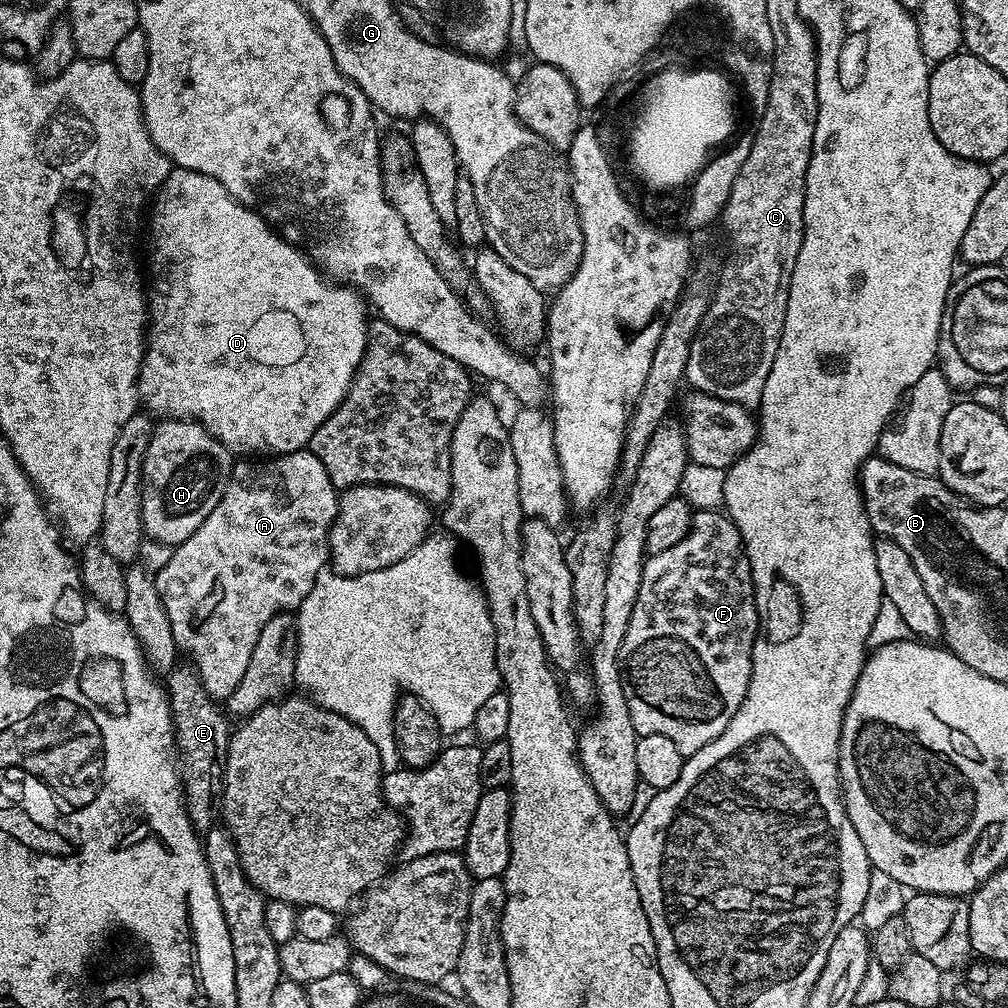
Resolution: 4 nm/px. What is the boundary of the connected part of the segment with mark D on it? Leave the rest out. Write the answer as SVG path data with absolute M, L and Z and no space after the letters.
M173 167L168 173L164 184L158 189L154 199L151 201L152 208L152 268L156 271L156 293L150 296L150 323L146 329L146 347L144 349L144 361L140 367L140 379L138 381L138 400L141 405L144 404L149 413L156 418L171 418L174 420L194 420L197 424L201 424L205 430L213 436L218 442L222 442L228 447L228 451L233 454L239 452L252 452L248 454L267 454L269 457L285 456L287 452L298 452L308 448L310 438L314 434L314 430L318 430L318 426L322 426L322 422L326 422L326 418L330 418L330 414L334 414L336 407L342 402L342 398L348 392L348 388L352 384L354 374L358 370L358 366L364 357L364 351L368 345L368 323L370 316L364 313L366 309L366 301L355 288L345 286L339 282L329 283L323 272L319 271L315 264L299 251L294 244L288 243L273 225L267 220L260 217L259 212L255 212L253 208L248 208L244 204L237 202L233 196L226 190L226 186L222 186L222 182L218 182L214 178L210 178L206 174L198 174L194 170L186 170L185 168Z

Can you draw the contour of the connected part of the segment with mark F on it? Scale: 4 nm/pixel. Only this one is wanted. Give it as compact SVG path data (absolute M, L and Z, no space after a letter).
M696 510L692 513L692 525L686 534L686 538L682 538L682 542L678 542L678 546L670 546L670 550L662 550L662 554L654 554L648 556L644 561L644 569L642 570L642 586L638 586L638 602L634 602L634 614L630 614L630 626L626 626L626 638L622 638L622 650L620 651L620 677L622 678L622 686L626 694L626 706L630 710L630 722L634 722L634 730L637 737L646 734L662 734L665 738L670 738L670 742L674 742L674 746L678 746L685 758L694 755L698 750L702 750L702 746L706 746L710 742L714 742L714 738L718 738L718 734L722 734L722 730L726 730L726 726L730 726L730 718L734 718L734 714L738 714L738 706L742 706L742 702L748 693L750 686L750 674L752 673L752 651L754 650L754 642L756 634L760 631L760 615L756 609L756 595L754 594L754 582L752 581L752 571L750 570L750 562L748 555L744 549L744 539L738 530L738 526L734 526L734 522L728 515L720 510Z

